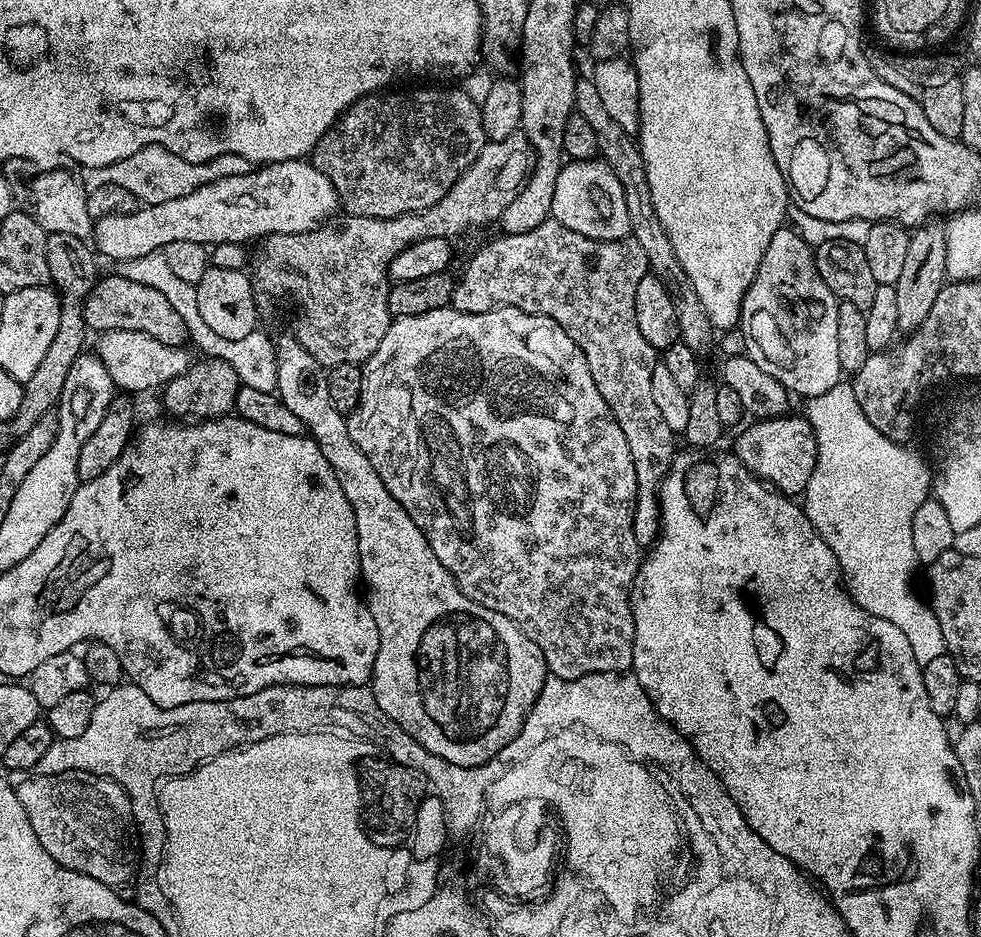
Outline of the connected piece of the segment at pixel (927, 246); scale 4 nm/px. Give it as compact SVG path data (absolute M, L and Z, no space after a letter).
M929 222L911 229L904 269L895 285L898 302L898 329L901 333L907 334L913 332L918 326L922 326L922 322L926 320L926 314L930 314L947 280L944 224Z

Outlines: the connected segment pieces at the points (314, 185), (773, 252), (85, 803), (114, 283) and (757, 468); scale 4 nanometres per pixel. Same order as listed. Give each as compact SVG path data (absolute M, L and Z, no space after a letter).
M307 159L287 160L257 167L246 174L216 180L213 184L202 186L182 198L170 198L170 202L140 206L130 214L99 217L94 224L94 244L101 257L109 256L112 262L119 262L159 252L170 246L170 242L198 242L205 246L244 244L247 240L259 241L265 236L274 234L312 232L321 224L327 224L337 212L336 191L330 178L326 178L326 174L322 174L322 170L318 170L316 165Z
M791 226L779 228L770 238L770 246L766 246L766 254L762 254L762 262L754 274L754 282L746 290L744 300L740 304L739 327L744 328L746 335L752 339L752 349L746 355L770 378L778 378L782 386L788 389L793 397L807 398L826 394L830 386L841 383L842 373L838 362L838 301L822 282L822 274L818 274L816 254L813 245L807 244L800 233Z
M63 772L49 776L29 775L15 785L15 790L18 802L22 802L22 810L26 810L26 818L30 818L30 826L34 826L34 834L38 834L38 842L42 842L46 854L50 854L54 862L78 874L86 874L94 878L94 882L102 882L102 886L110 886L110 890L123 900L133 899L138 837L134 817L129 815L126 794L120 784L89 772Z
M117 274L101 275L97 279L94 290L84 299L84 323L96 334L110 330L134 330L150 334L150 338L158 338L158 342L166 342L166 346L183 348L189 343L186 324L162 290L154 290Z
M771 416L769 420L756 420L736 440L734 454L758 480L773 487L785 496L799 497L804 491L810 474L814 474L814 462L818 458L818 446L814 430L806 423L805 417Z

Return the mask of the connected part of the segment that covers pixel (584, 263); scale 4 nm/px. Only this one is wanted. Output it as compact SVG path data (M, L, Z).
M551 218L534 226L534 230L526 230L526 234L499 235L489 244L482 245L469 258L464 273L456 280L451 307L457 308L459 312L489 312L497 306L517 308L531 312L534 316L548 316L558 322L558 326L562 326L570 338L574 338L578 350L582 350L590 366L598 394L606 398L606 406L610 406L618 426L622 426L622 434L626 434L630 458L634 458L636 479L636 504L632 507L634 538L640 543L641 549L647 550L656 543L660 534L660 483L670 470L678 445L677 437L670 426L666 426L658 405L654 403L650 378L652 368L658 362L658 352L650 346L650 342L646 342L646 338L642 338L634 310L634 294L638 290L638 282L649 275L646 254L631 235L621 240L595 240L586 238L586 234L574 234L574 230L566 230L562 222Z

